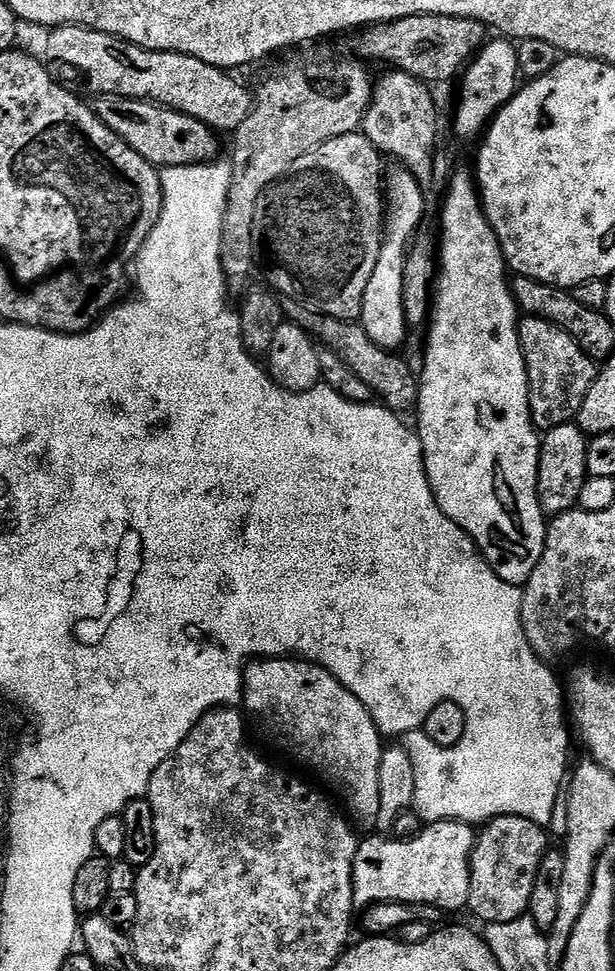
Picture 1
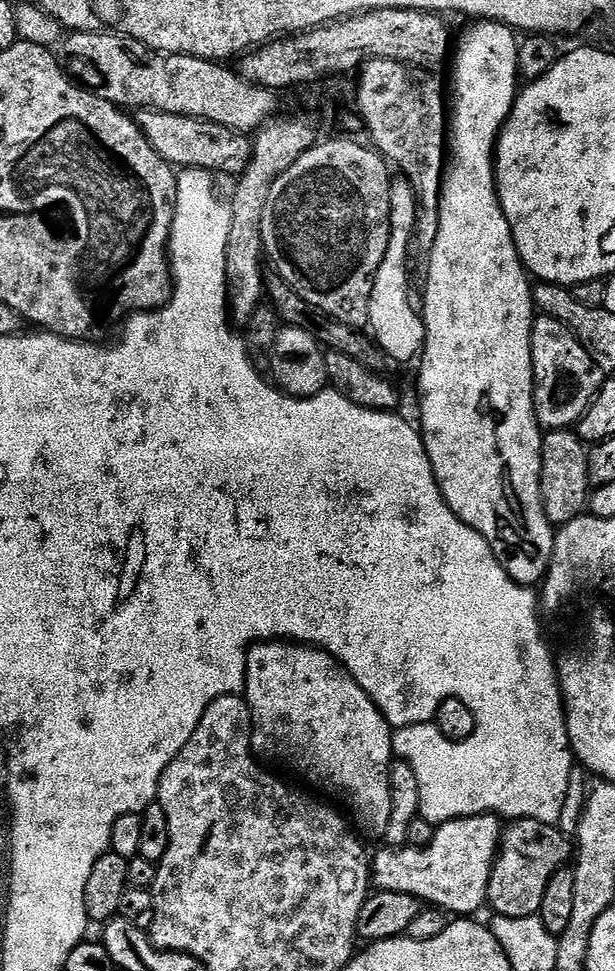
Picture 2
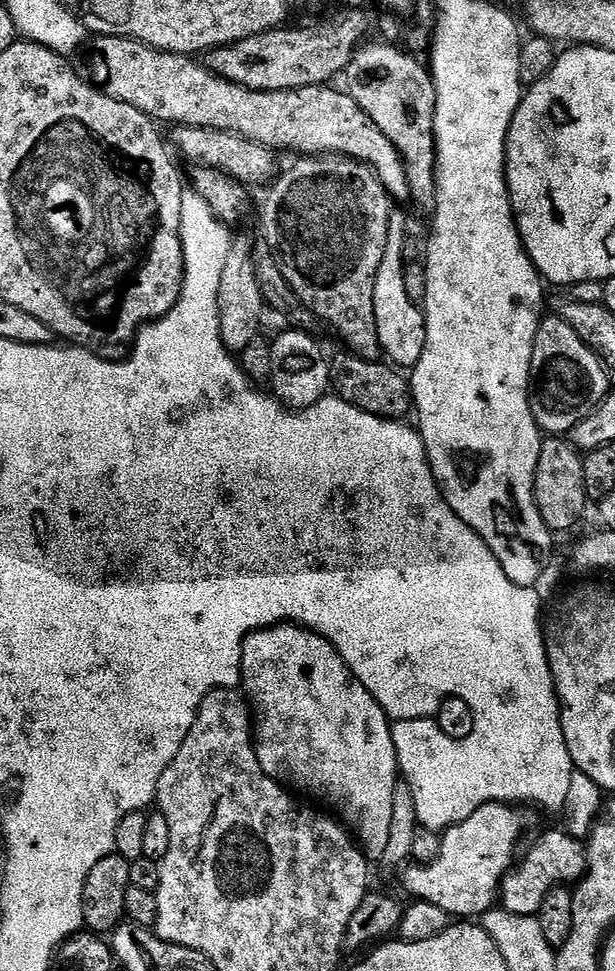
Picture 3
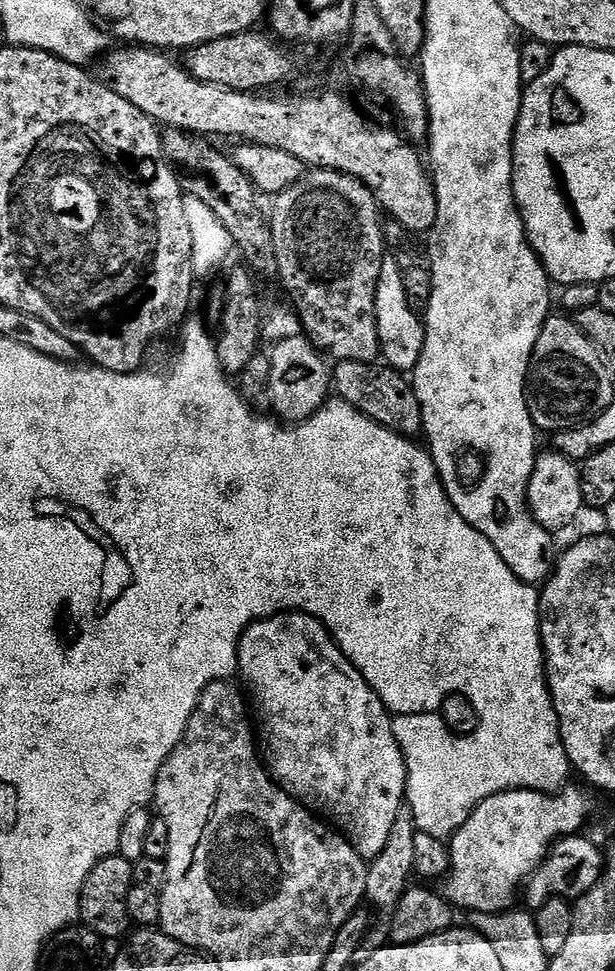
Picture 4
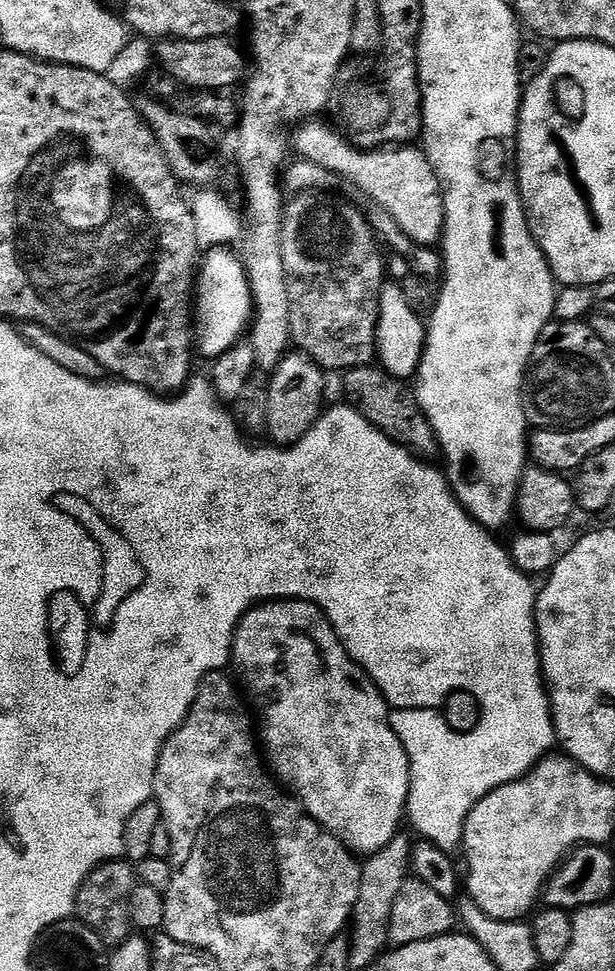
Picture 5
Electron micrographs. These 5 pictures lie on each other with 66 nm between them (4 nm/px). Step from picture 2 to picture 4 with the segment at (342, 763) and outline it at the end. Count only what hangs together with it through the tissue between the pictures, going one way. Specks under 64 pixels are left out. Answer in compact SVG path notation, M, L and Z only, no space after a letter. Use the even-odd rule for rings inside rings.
M278 612L274 616L267 616L265 620L255 620L242 634L236 667L239 679L244 679L243 687L254 713L255 723L258 725L258 751L264 767L268 769L268 775L280 785L283 792L289 792L309 812L315 812L331 821L336 831L352 843L354 850L363 860L370 862L378 858L378 854L382 854L382 849L386 847L386 842L390 838L390 830L394 830L394 822L402 810L408 790L408 767L392 733L392 716L378 698L378 694L374 694L366 678L358 674L358 670L349 662L346 654L342 654L342 650L328 633L328 627L318 618L305 612Z

